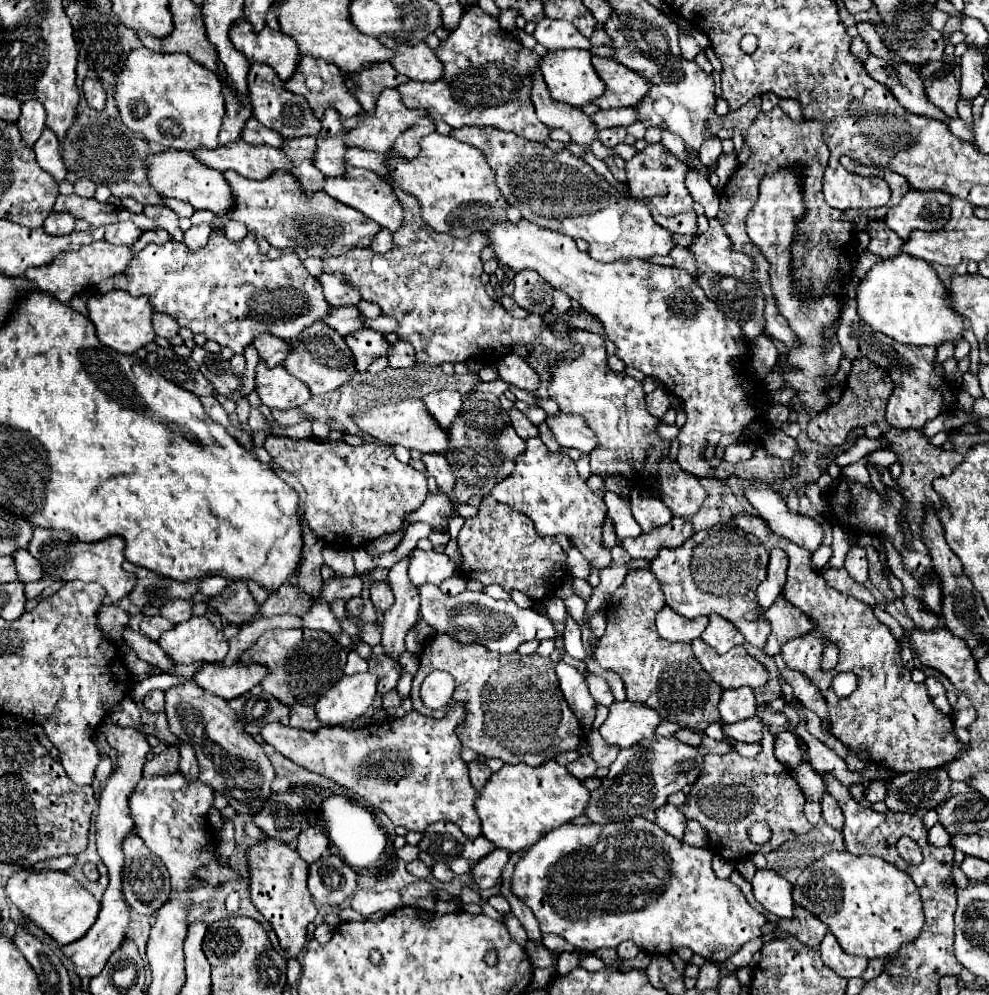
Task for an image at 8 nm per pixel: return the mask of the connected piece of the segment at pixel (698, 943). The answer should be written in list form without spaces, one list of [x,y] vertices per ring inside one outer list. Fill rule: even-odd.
[[[633,818],[631,822],[617,822],[617,824],[587,824],[587,826],[575,826],[575,824],[565,824],[559,826],[551,832],[547,832],[535,846],[531,846],[525,856],[515,864],[513,876],[511,876],[511,894],[517,896],[523,904],[527,904],[531,908],[531,912],[535,914],[539,928],[543,934],[555,934],[565,938],[571,946],[575,948],[583,948],[583,950],[597,950],[597,948],[617,948],[621,942],[625,940],[633,940],[641,950],[649,952],[649,954],[673,954],[677,948],[687,946],[693,950],[693,954],[699,954],[701,958],[709,960],[709,962],[725,962],[731,954],[735,954],[743,944],[747,944],[751,938],[761,936],[761,926],[767,922],[753,906],[749,906],[749,902],[745,900],[743,892],[729,880],[719,880],[711,868],[711,852],[707,848],[695,848],[689,846],[673,836],[669,836],[667,832],[663,832],[655,822],[647,822],[645,818]]]

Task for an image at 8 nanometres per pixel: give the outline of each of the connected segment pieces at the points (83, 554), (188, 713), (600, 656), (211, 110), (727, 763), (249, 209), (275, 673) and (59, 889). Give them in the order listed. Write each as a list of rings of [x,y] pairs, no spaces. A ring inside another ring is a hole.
[[[35,528],[27,552],[41,562],[45,576],[53,576],[53,578],[59,578],[59,580],[97,582],[107,592],[105,598],[103,598],[103,604],[117,604],[135,586],[135,576],[121,568],[121,564],[125,560],[123,548],[125,548],[125,544],[123,544],[123,538],[119,538],[119,536],[109,536],[105,540],[87,544],[87,542],[75,540],[67,532]]]
[[[193,680],[165,690],[165,714],[169,730],[191,744],[199,762],[199,780],[221,792],[239,814],[253,816],[271,796],[275,770],[263,748],[243,730],[241,720],[227,708],[227,700],[199,688]]]
[[[649,570],[629,572],[607,604],[607,630],[595,642],[593,654],[603,668],[623,678],[631,702],[653,708],[663,720],[675,722],[681,728],[705,730],[709,724],[721,722],[717,706],[723,688],[695,660],[689,644],[669,642],[657,634],[655,614],[663,606],[665,596],[655,576]]]
[[[141,46],[131,52],[125,68],[115,80],[115,104],[123,124],[133,132],[143,134],[147,142],[157,142],[165,148],[175,150],[195,150],[197,146],[217,148],[217,134],[225,116],[225,100],[221,94],[221,86],[223,84],[215,72],[195,64],[187,54],[157,54]]]
[[[767,726],[761,746],[763,750],[755,758],[743,758],[733,752],[725,756],[707,754],[703,758],[699,780],[691,786],[687,802],[679,806],[685,818],[697,820],[705,828],[709,836],[709,850],[729,862],[737,862],[741,856],[751,856],[755,852],[767,854],[791,836],[801,836],[811,830],[811,824],[803,814],[805,798],[793,776],[787,772],[787,766],[779,764],[779,760],[773,756],[773,736],[769,734]],[[761,820],[769,822],[773,832],[771,842],[763,846],[753,844],[747,836],[747,828]]]
[[[223,172],[229,180],[231,192],[235,196],[235,208],[225,214],[229,220],[243,222],[249,232],[255,232],[257,238],[267,238],[273,248],[285,246],[305,246],[311,256],[323,258],[325,254],[347,252],[355,246],[369,246],[373,236],[379,232],[379,224],[363,216],[351,206],[337,202],[327,196],[323,190],[307,196],[301,192],[299,182],[287,172],[271,172],[267,180],[247,180],[237,172]]]
[[[309,628],[267,630],[239,656],[239,662],[243,664],[261,664],[269,670],[269,674],[261,680],[261,688],[287,706],[295,702],[313,706],[315,700],[319,700],[319,696],[323,696],[323,692],[327,692],[327,688],[331,688],[343,676],[345,660],[347,648],[335,642],[331,634]]]
[[[17,872],[11,876],[7,884],[7,894],[11,902],[27,916],[37,928],[41,928],[47,936],[51,936],[57,944],[71,944],[87,934],[87,930],[95,924],[101,904],[93,898],[93,894],[83,888],[73,876],[65,872]]]

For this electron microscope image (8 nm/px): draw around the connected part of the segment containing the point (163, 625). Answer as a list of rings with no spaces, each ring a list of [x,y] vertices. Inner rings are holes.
[[[153,616],[153,618],[143,618],[139,622],[139,628],[145,636],[149,636],[151,640],[159,640],[159,636],[165,632],[165,630],[171,630],[175,624],[171,624],[167,618],[163,616]]]

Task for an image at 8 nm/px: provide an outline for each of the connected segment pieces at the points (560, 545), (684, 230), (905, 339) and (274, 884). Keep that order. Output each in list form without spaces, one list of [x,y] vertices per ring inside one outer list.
[[[483,496],[479,512],[465,520],[457,544],[463,556],[465,578],[479,580],[485,586],[499,584],[505,592],[519,590],[535,602],[547,600],[563,584],[567,550],[573,546],[563,534],[539,536],[527,516],[507,504],[499,504],[493,496]]]
[[[649,144],[643,152],[635,154],[627,166],[627,186],[631,196],[639,198],[651,212],[653,220],[669,232],[675,234],[697,234],[697,214],[693,210],[693,198],[685,186],[687,166],[669,154],[661,144]]]
[[[907,254],[893,256],[891,260],[881,260],[865,274],[861,284],[857,286],[857,312],[859,312],[859,318],[867,322],[873,330],[887,334],[889,338],[901,344],[939,346],[945,340],[957,342],[963,336],[963,318],[957,316],[957,312],[951,308],[951,302],[945,296],[945,286],[937,278],[933,266]]]
[[[265,838],[255,846],[249,846],[245,856],[249,866],[249,892],[253,906],[271,924],[283,952],[289,958],[299,958],[299,954],[305,948],[307,926],[317,916],[315,902],[307,890],[307,876],[309,876],[307,862],[301,860],[297,850],[275,838]]]

